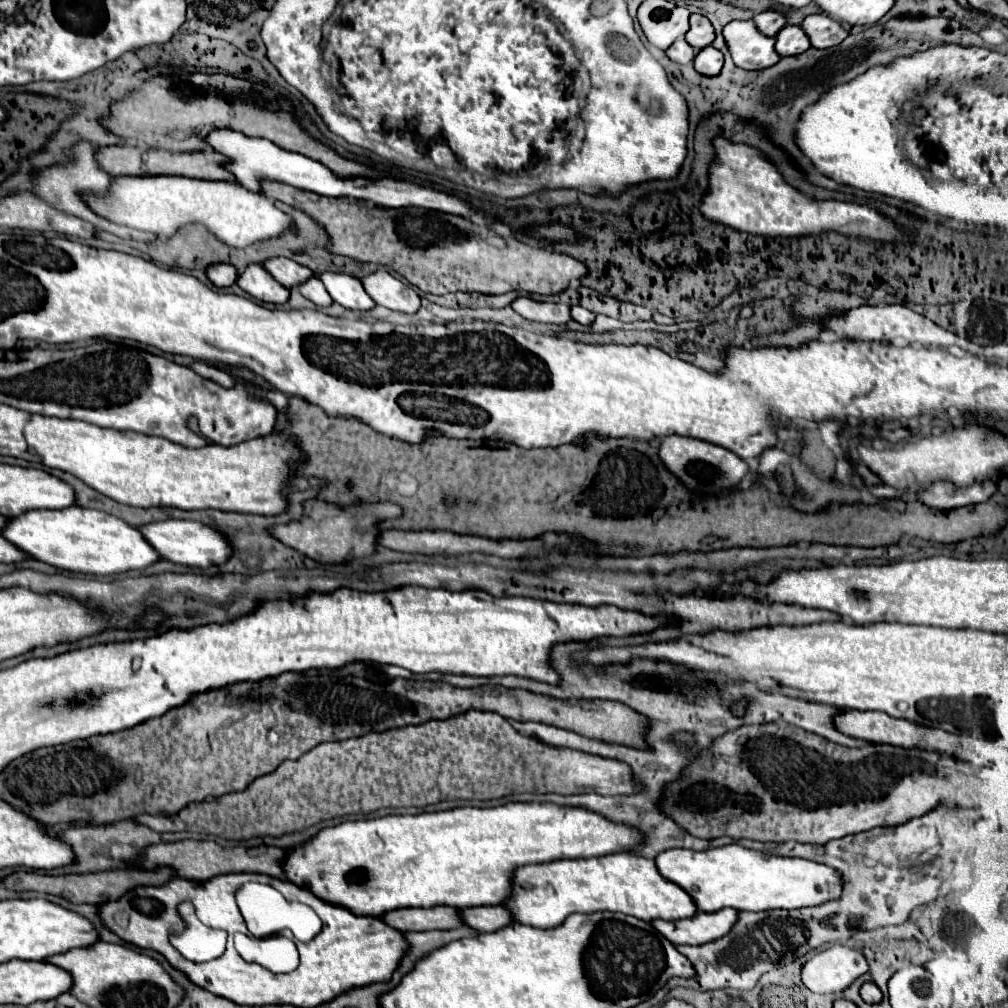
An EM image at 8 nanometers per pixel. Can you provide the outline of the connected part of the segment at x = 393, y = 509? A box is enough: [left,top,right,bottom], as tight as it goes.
[270,500,402,564]

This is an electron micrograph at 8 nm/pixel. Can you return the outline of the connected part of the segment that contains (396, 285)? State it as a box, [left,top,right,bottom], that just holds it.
[362,270,420,314]

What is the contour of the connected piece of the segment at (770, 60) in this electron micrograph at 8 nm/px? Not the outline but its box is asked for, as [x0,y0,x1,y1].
[722,20,780,70]

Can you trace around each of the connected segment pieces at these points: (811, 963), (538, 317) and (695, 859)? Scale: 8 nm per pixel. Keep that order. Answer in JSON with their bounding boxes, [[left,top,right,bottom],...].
[[802,944,868,994],[512,298,572,324],[656,844,842,912]]

